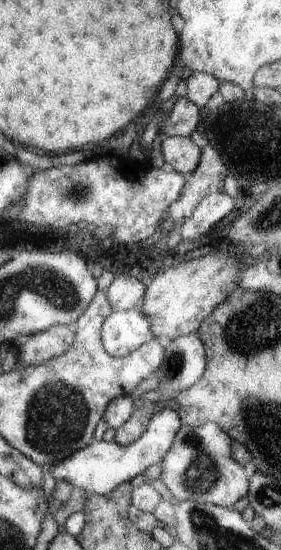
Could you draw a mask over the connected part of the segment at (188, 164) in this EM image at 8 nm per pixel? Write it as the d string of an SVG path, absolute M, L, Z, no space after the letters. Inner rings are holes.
M177 135L163 139L160 151L164 167L184 176L195 168L200 155L200 148L191 142L188 137Z

